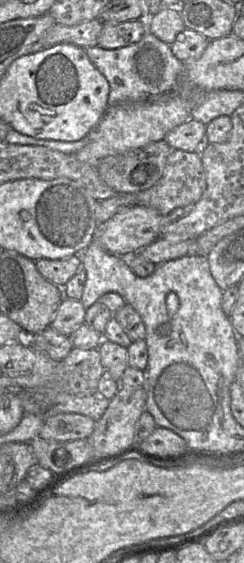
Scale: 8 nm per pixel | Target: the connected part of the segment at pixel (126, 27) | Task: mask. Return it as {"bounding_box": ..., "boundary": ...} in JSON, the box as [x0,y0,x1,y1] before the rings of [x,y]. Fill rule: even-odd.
{"bounding_box":[98,18,149,49],"boundary":[[[149,18],[102,23],[98,46],[104,49],[118,49],[139,42],[145,34],[144,19]]]}

